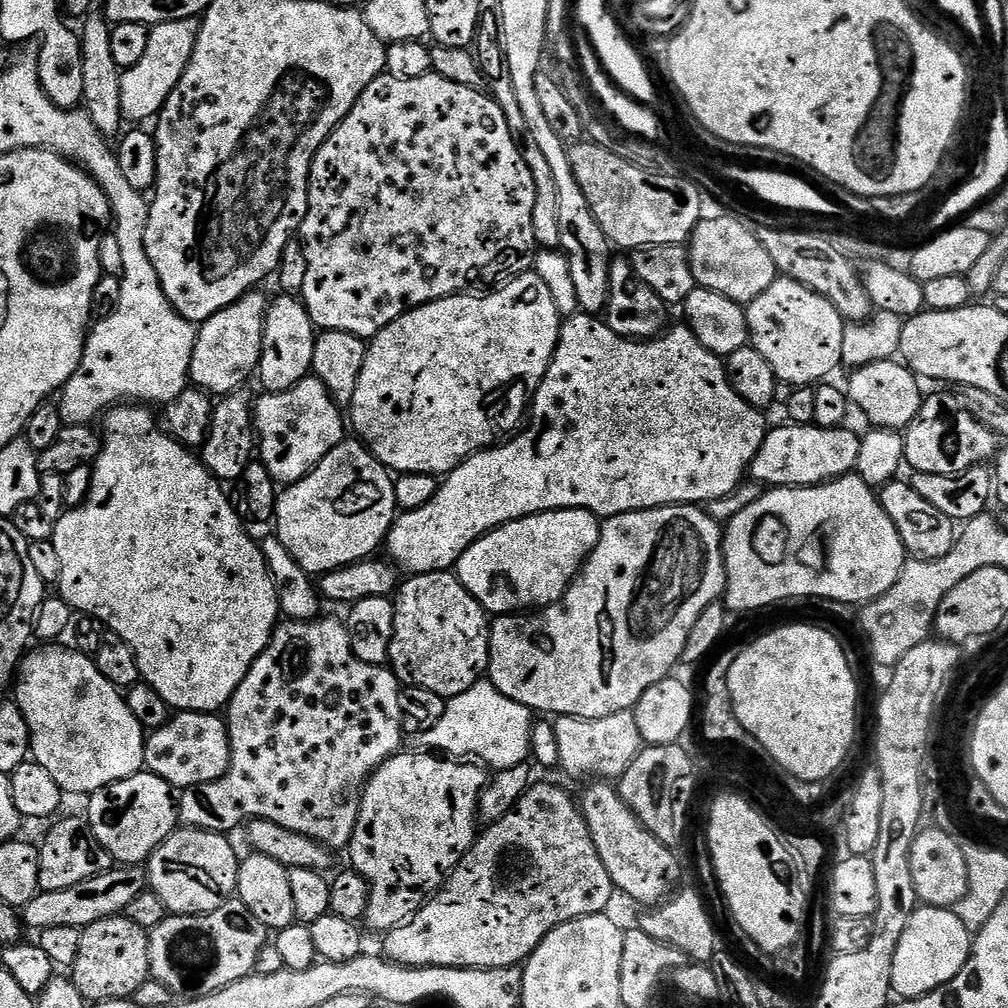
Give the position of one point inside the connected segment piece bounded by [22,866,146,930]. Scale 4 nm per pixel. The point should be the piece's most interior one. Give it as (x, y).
(110, 894)

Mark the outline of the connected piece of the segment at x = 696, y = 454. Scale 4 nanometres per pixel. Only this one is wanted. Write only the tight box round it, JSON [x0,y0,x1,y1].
[386,314,766,574]

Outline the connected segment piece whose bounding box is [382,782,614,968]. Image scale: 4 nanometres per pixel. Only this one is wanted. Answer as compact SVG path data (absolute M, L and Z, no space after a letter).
M536 782L509 810L508 814L502 817L500 821L494 821L487 825L477 835L476 843L472 845L472 849L460 859L458 866L444 881L444 885L434 895L428 897L428 900L415 912L412 919L406 924L399 924L395 930L383 937L384 949L382 949L382 952L391 963L409 968L515 968L523 965L532 955L532 951L558 926L583 916L601 915L607 909L604 907L611 902L612 896L614 897L612 879L606 870L606 866L602 866L602 862L598 858L594 838L586 826L584 813L581 812L579 803L574 799L574 796L572 800L571 794L566 789L559 788L556 784L538 784Z

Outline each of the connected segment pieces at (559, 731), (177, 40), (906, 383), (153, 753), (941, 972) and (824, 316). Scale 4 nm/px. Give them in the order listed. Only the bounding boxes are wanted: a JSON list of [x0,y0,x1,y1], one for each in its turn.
[[552,709,644,780],[121,19,199,121],[846,359,925,429],[144,711,231,790],[890,907,973,1000],[746,278,846,386]]

